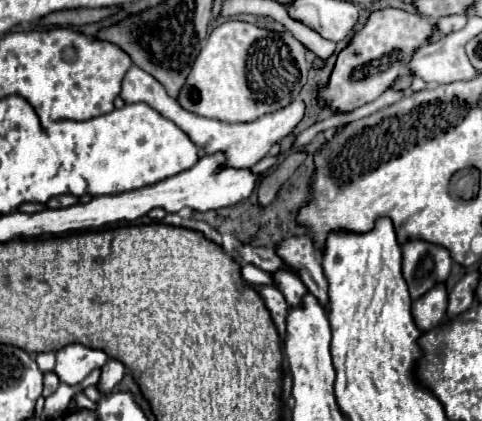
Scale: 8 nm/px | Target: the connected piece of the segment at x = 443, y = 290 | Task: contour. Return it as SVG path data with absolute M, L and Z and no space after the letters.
M437 283L431 291L421 295L421 299L413 301L413 321L421 331L429 331L441 321L445 321L447 313L447 287L445 283Z

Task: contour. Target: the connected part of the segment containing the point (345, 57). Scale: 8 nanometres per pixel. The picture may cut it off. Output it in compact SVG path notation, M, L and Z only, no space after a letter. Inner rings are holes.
M381 9L371 13L365 27L351 39L347 49L337 55L329 85L321 91L323 103L339 111L353 111L375 101L401 75L409 55L413 55L417 47L425 45L433 31L435 27L425 15L415 15L401 9Z

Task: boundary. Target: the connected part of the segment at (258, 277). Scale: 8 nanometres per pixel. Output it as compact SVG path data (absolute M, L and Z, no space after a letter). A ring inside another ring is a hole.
M251 263L241 265L241 277L247 283L269 283L269 285L273 285L273 279L269 279L269 275L265 271L261 271L259 267L255 267Z

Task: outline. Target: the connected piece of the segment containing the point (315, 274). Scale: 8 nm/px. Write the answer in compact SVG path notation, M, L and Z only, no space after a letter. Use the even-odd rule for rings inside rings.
M309 235L287 237L275 247L275 253L327 307L327 283L321 271L321 255L317 253L313 237L311 239Z

